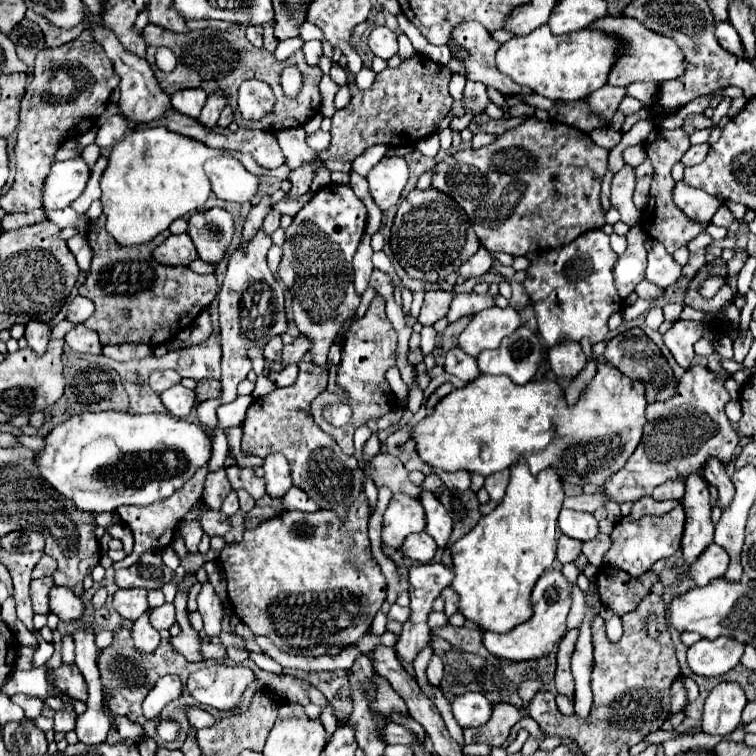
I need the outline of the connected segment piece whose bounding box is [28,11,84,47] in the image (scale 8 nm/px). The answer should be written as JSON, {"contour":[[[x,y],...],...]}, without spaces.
{"contour":[[[30,11],[30,15],[28,15],[28,19],[36,21],[36,23],[40,25],[40,29],[42,29],[42,33],[44,33],[44,39],[46,39],[46,47],[66,45],[66,43],[74,41],[74,39],[84,31],[84,25],[80,25],[80,27],[76,27],[76,29],[70,29],[70,31],[66,31],[66,29],[56,29],[52,23],[48,23],[48,21],[46,21],[44,17],[40,17],[40,15],[34,15],[32,11]]]}

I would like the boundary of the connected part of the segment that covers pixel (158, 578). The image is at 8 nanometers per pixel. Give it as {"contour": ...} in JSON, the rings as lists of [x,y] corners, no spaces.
{"contour":[[[144,553],[140,561],[128,569],[116,571],[116,585],[120,589],[142,587],[142,589],[162,589],[166,581],[174,579],[174,571],[166,567],[160,553]]]}

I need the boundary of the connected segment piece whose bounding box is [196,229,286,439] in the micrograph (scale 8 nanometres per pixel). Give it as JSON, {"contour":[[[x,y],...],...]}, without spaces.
{"contour":[[[258,229],[252,241],[242,243],[228,259],[228,271],[224,275],[220,293],[218,293],[218,313],[220,313],[220,343],[222,343],[222,393],[216,399],[202,401],[196,405],[196,417],[208,437],[214,437],[218,427],[216,411],[220,405],[236,399],[236,387],[242,379],[246,379],[252,369],[252,361],[248,357],[248,349],[264,347],[274,335],[286,331],[286,315],[284,315],[284,291],[278,281],[270,273],[266,265],[266,253],[272,245],[268,233]]]}

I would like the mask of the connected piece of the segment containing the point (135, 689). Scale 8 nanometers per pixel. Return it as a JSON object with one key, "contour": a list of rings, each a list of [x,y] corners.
{"contour":[[[116,629],[116,635],[114,635],[112,645],[106,647],[106,649],[102,651],[102,655],[98,657],[98,669],[100,669],[102,687],[104,687],[104,691],[108,691],[108,695],[110,695],[110,709],[112,709],[114,715],[126,715],[126,717],[130,717],[132,721],[144,725],[144,727],[146,727],[146,737],[152,737],[160,747],[178,749],[178,747],[184,743],[186,731],[188,731],[188,727],[190,727],[186,715],[184,715],[184,729],[180,729],[184,735],[178,735],[178,739],[174,739],[172,743],[166,743],[166,741],[162,741],[162,739],[158,737],[156,729],[150,729],[150,727],[154,727],[154,723],[156,723],[158,719],[152,719],[152,721],[146,719],[146,717],[142,715],[142,711],[140,711],[140,703],[142,703],[142,699],[146,697],[146,693],[154,687],[154,683],[156,683],[162,675],[178,675],[180,681],[182,681],[182,685],[184,685],[184,681],[190,677],[190,673],[196,671],[196,663],[188,663],[178,651],[170,649],[168,639],[162,639],[160,645],[158,645],[152,653],[140,655],[140,653],[136,653],[136,651],[132,649],[132,635],[130,635],[130,631],[128,631],[128,629]]]}

